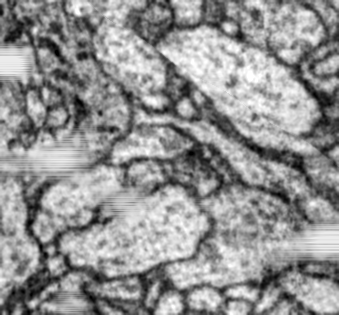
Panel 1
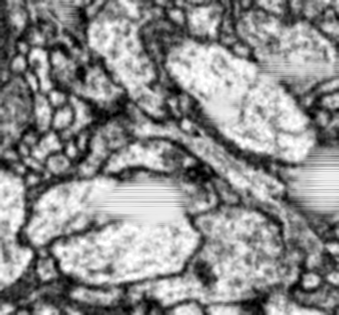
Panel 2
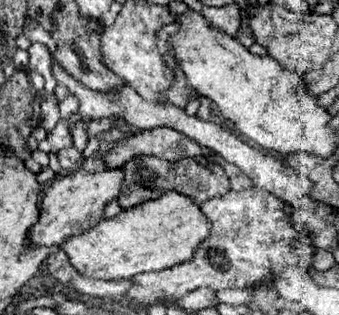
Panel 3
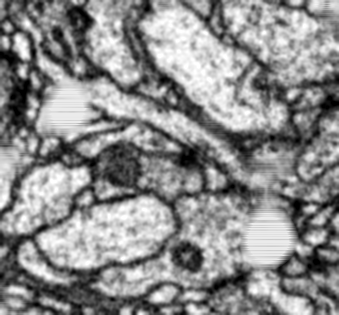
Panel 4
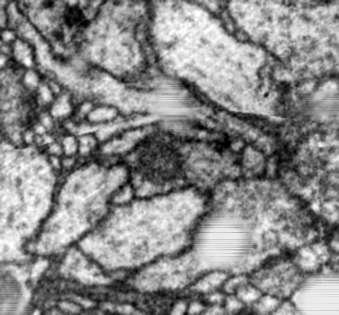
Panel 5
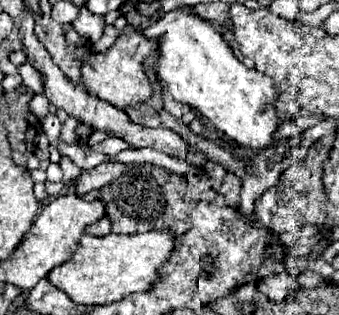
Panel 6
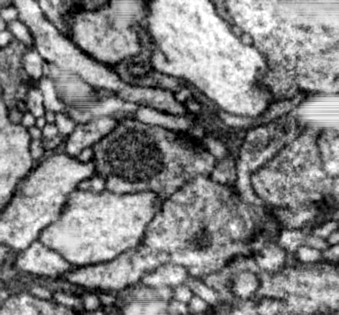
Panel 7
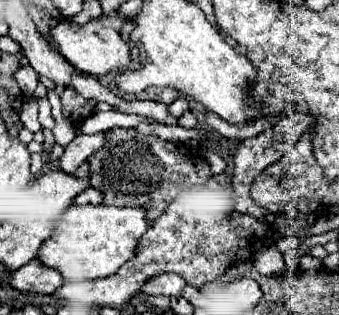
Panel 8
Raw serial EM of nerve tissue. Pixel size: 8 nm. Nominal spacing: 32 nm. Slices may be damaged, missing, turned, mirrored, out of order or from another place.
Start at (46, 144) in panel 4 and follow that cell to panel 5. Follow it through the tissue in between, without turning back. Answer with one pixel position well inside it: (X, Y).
(88, 141)

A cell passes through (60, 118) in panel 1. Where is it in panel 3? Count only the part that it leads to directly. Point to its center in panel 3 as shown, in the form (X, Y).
(69, 106)

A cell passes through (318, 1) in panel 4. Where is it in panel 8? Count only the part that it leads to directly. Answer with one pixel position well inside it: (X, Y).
(319, 0)

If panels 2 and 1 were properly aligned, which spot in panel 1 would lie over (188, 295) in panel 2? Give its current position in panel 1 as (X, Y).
(198, 279)

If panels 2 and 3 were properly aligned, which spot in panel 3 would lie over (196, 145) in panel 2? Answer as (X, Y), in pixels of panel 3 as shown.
(204, 132)

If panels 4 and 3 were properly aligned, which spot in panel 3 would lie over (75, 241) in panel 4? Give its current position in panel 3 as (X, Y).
(103, 250)

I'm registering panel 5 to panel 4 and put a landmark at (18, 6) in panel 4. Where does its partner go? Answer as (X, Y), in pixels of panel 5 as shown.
(18, 15)

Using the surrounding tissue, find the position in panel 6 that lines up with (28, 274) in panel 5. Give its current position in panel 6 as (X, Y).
(0, 300)

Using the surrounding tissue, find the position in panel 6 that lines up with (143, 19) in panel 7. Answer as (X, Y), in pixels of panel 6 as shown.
(149, 61)

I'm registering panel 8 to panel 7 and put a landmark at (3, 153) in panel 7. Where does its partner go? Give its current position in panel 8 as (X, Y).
(1, 169)

